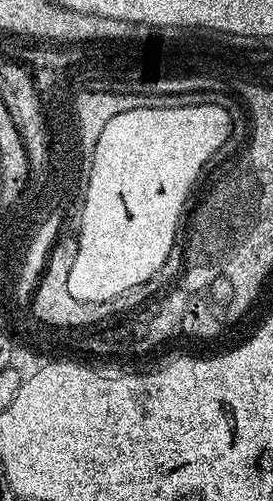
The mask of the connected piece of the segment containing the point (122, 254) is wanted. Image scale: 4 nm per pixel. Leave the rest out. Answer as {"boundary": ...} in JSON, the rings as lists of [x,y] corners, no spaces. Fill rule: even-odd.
{"boundary":[[[208,101],[204,105],[192,105],[184,109],[132,109],[132,113],[120,113],[120,117],[114,118],[113,121],[108,121],[108,125],[104,129],[104,133],[100,133],[100,141],[96,143],[94,156],[92,157],[91,173],[88,177],[86,200],[83,203],[83,211],[81,222],[77,224],[78,232],[78,248],[76,249],[76,259],[72,261],[72,273],[68,273],[68,291],[74,291],[74,295],[78,295],[78,299],[97,299],[102,300],[108,297],[113,297],[123,290],[125,287],[130,287],[133,283],[138,283],[138,280],[145,279],[157,264],[161,262],[163,256],[166,255],[166,249],[171,241],[171,235],[174,235],[174,219],[178,219],[178,207],[182,207],[182,195],[186,195],[186,187],[190,187],[190,179],[194,179],[194,171],[198,171],[198,167],[202,167],[202,159],[206,159],[206,155],[210,155],[210,151],[214,151],[214,147],[218,147],[218,143],[222,143],[222,135],[226,135],[226,115],[229,112],[224,109],[221,102]]]}

